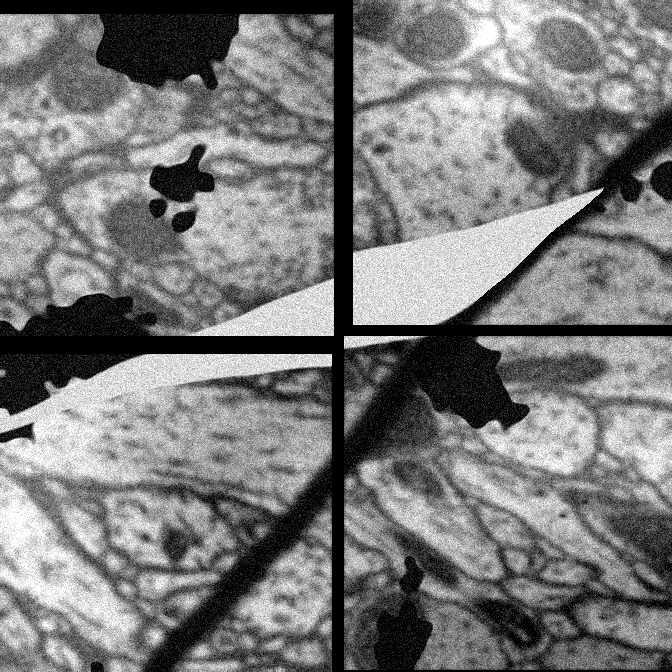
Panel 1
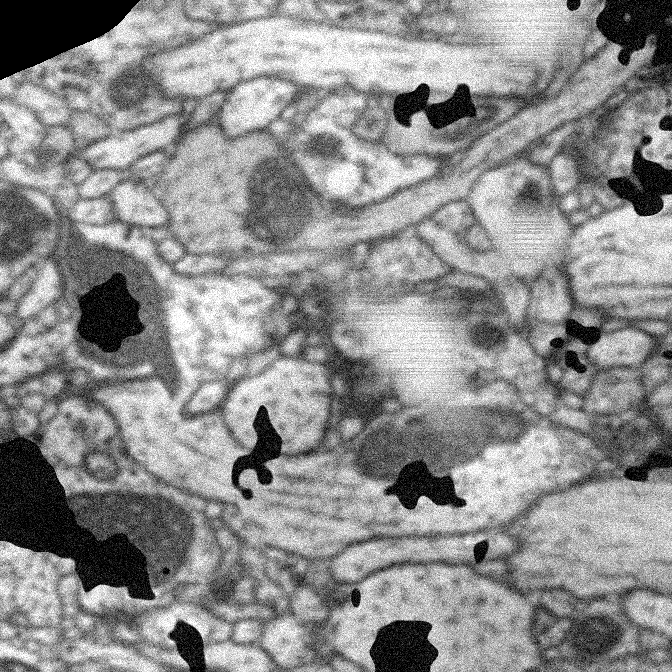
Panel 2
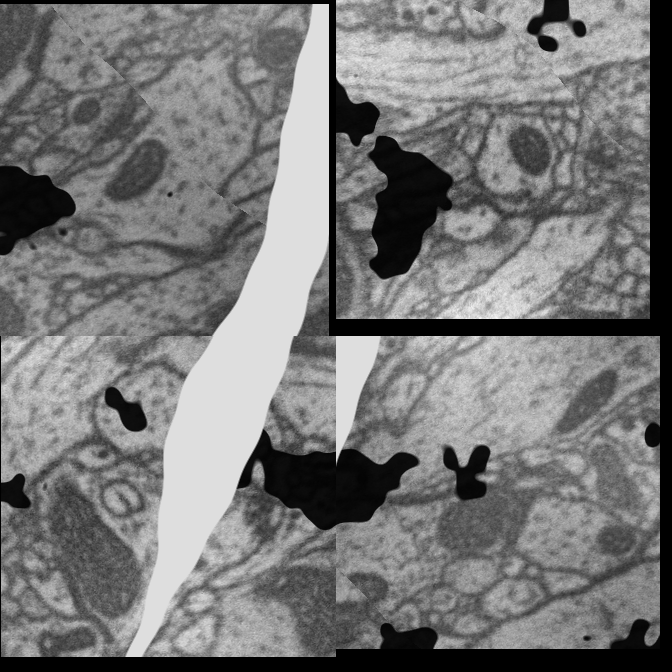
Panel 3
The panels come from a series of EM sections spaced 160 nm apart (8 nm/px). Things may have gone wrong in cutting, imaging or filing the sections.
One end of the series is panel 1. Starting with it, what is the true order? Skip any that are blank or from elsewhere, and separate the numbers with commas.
1, 3, 2

